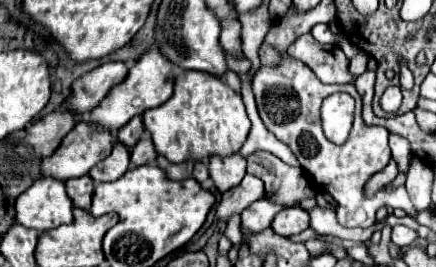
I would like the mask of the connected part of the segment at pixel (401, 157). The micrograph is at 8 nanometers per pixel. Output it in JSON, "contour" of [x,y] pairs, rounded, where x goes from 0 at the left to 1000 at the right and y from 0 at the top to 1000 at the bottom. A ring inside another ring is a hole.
{"contour":[[[894,506],[894,558],[899,558],[899,596],[913,610],[913,633],[931,640],[940,596],[945,596],[940,536],[917,506]]]}

